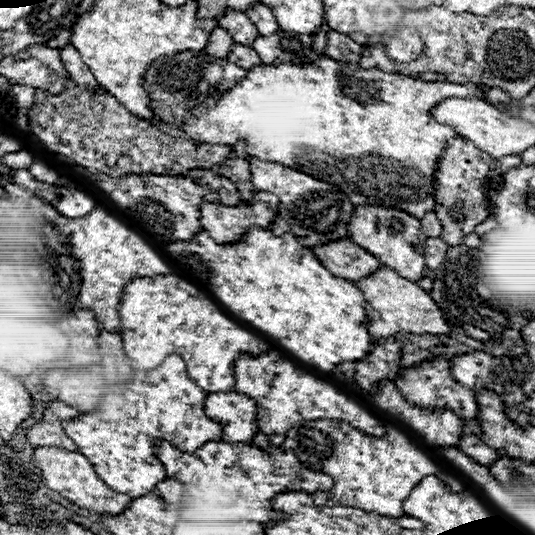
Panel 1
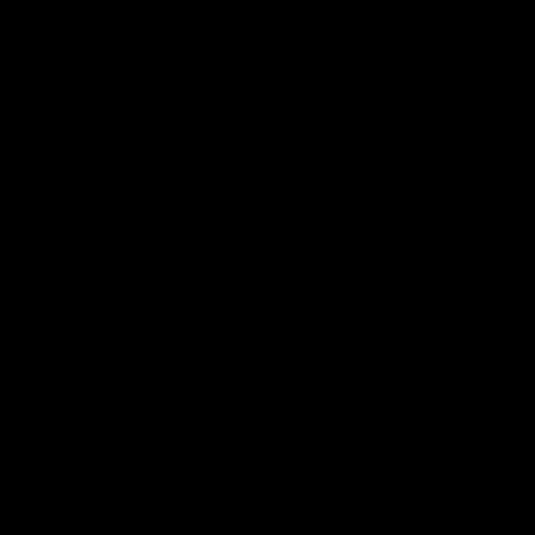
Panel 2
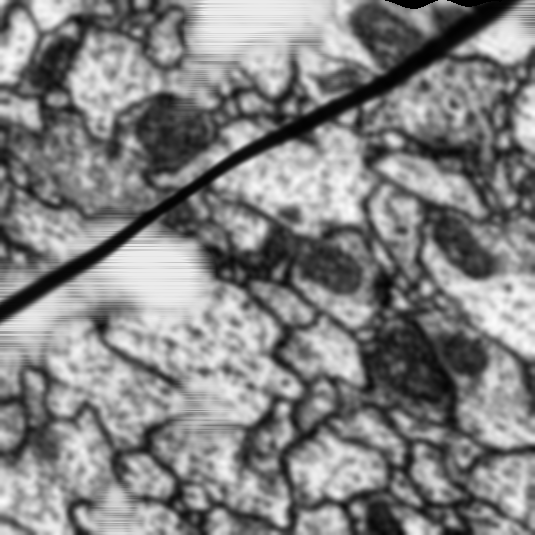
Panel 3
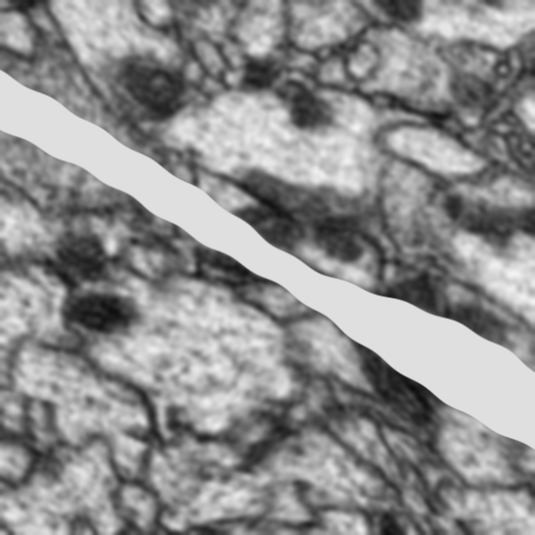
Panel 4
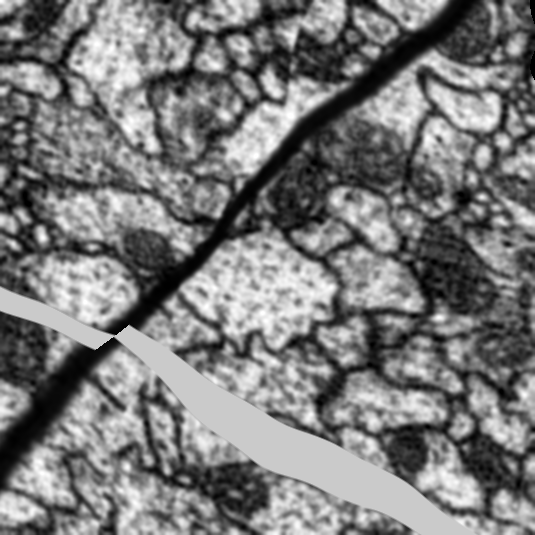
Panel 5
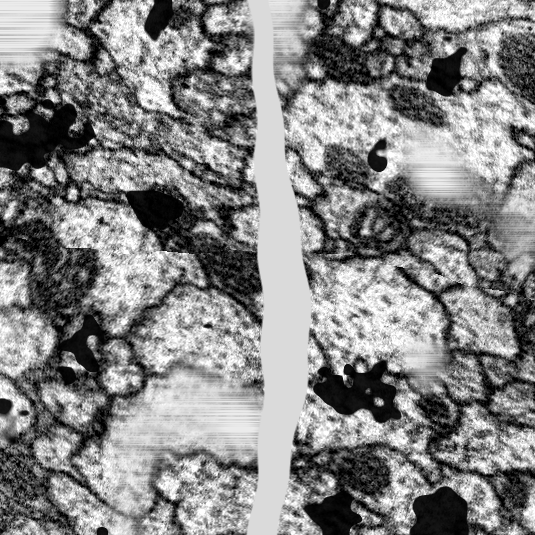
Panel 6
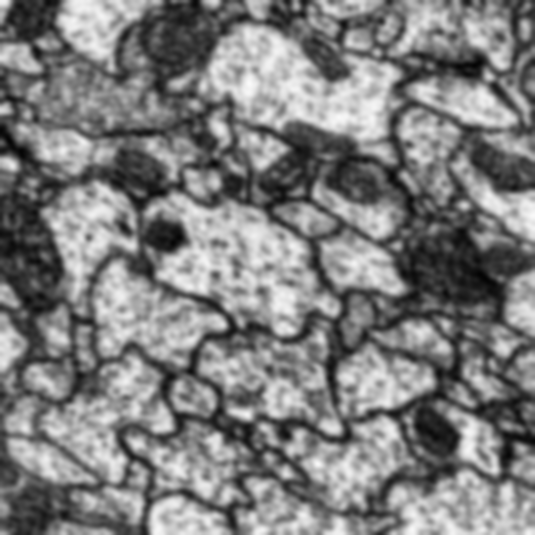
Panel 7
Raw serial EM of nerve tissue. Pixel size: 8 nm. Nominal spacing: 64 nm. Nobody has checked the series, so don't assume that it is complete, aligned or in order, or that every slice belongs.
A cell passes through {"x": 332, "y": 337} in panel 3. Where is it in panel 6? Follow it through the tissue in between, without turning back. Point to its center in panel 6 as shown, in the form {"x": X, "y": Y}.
{"x": 479, "y": 326}

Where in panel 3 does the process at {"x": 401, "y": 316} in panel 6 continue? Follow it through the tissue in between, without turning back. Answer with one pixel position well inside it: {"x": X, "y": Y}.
{"x": 216, "y": 339}

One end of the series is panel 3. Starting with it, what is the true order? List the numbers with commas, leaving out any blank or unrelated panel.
3, 7, 4, 1, 5, 6

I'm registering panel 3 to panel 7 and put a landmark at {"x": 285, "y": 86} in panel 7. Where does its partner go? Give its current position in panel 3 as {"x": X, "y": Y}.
{"x": 264, "y": 162}

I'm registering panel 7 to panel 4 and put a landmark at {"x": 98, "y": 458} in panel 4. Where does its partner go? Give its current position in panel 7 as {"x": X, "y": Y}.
{"x": 148, "y": 364}

